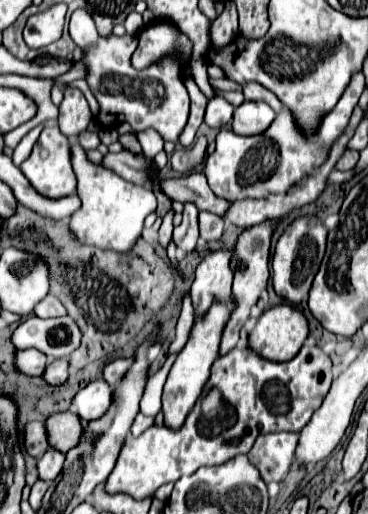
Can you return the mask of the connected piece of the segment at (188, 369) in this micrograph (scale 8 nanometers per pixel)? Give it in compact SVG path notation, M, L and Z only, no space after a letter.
M214 304L208 314L204 318L196 318L190 338L186 342L186 346L182 348L182 352L178 354L178 358L174 360L168 380L164 384L164 394L162 394L162 414L164 414L164 426L168 426L170 430L178 430L184 424L184 418L188 416L188 412L192 410L192 406L196 404L196 400L200 398L204 384L210 376L210 366L218 356L218 344L220 344L220 336L222 330L230 318L234 304Z

